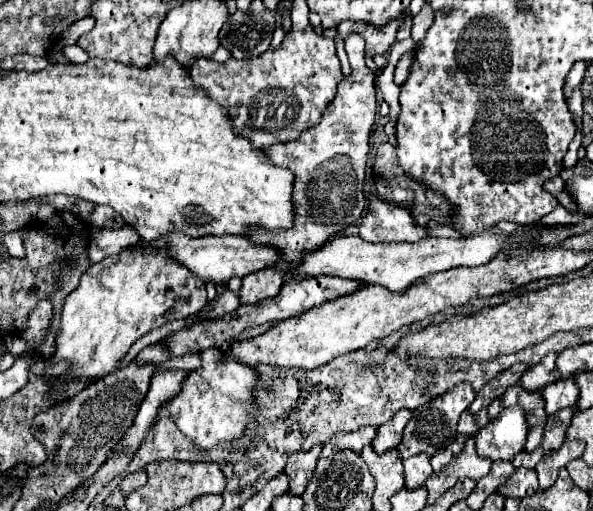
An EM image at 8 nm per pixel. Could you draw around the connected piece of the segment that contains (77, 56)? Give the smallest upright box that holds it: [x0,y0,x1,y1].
[63,44,89,64]

